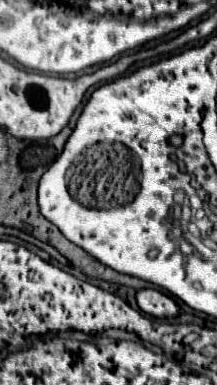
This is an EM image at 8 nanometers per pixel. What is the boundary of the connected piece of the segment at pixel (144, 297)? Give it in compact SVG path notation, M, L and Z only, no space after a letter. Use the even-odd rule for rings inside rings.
M143 288L143 290L137 290L135 294L137 298L137 306L149 314L149 316L155 316L155 318L173 318L177 316L179 308L175 304L175 300L155 288Z

